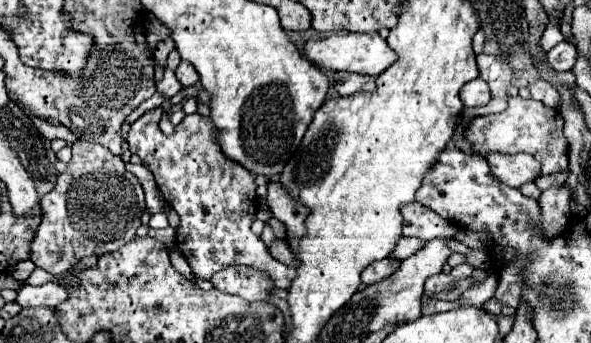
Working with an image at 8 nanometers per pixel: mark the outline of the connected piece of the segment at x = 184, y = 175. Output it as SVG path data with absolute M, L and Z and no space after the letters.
M153 108L139 116L129 128L127 144L131 154L139 154L143 164L153 172L163 198L181 216L177 248L187 258L193 274L199 278L211 278L227 266L243 264L267 272L277 288L287 290L297 278L297 270L273 260L261 238L251 232L257 214L255 174L223 154L211 118L201 114L185 116L175 126L175 132L165 136L159 130L161 114L161 108Z

